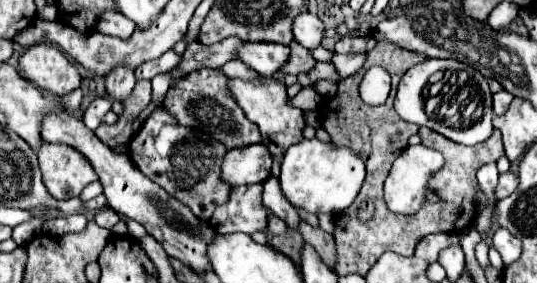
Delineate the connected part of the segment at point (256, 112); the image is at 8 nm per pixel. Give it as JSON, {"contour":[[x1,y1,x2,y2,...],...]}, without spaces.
{"contour":[[259,77,255,81,243,81,243,79,229,79,229,91,233,95,233,99,237,101,237,105,243,109,243,113,247,115,249,121,253,121,263,137,263,145,271,151,271,155,283,157,283,153,299,143,303,139,301,131,305,127,303,121,303,111,297,107,291,107,287,103,287,91,285,91,285,83,279,81,277,77]]}

